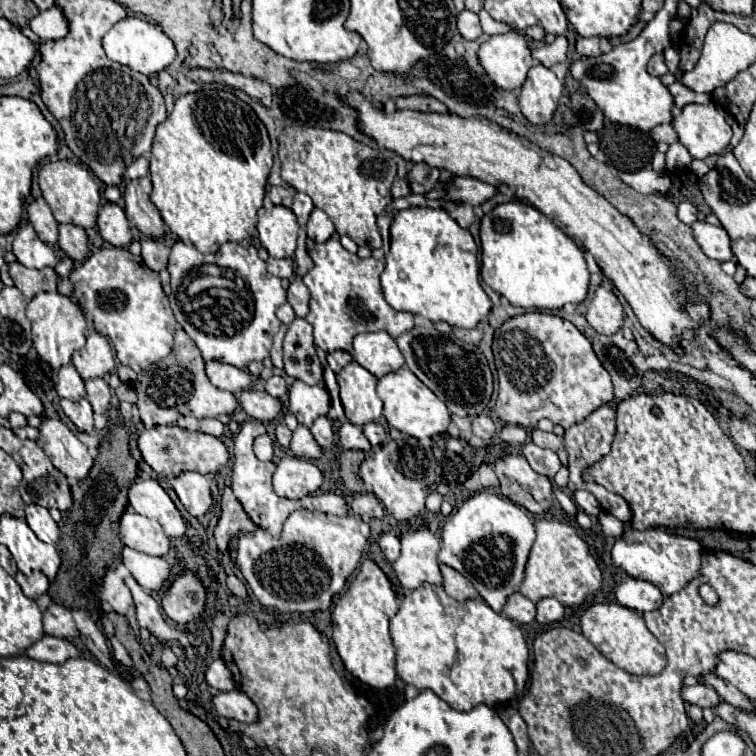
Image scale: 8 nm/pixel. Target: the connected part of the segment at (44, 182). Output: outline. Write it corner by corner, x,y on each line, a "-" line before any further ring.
71,160
47,162
39,170
39,188
43,192
45,202
53,210
53,216
57,222
71,222
71,224
77,224
85,230
95,226
97,210
99,210
99,202
101,202
101,192
99,192
97,182
93,180
93,176
89,174
89,170
85,166
79,166

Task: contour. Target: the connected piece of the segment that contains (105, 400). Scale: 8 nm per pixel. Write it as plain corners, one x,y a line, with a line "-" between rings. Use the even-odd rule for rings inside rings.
105,378
85,380
85,388
87,388
87,398
89,398
93,410
95,412
107,412
109,400
111,400
111,388
109,388
107,380

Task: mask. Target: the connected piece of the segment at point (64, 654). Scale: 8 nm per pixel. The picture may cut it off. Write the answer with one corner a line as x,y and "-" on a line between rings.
43,636
39,642
35,642
27,652
29,658
39,660
39,662
51,662
51,664
63,664
69,658
75,658
79,652
77,648
65,640
65,638
55,638
55,636

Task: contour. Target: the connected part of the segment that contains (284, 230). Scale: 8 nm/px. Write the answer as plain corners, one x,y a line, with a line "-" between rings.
263,206
257,218
261,246
273,258
291,258
297,248
299,224
291,208

